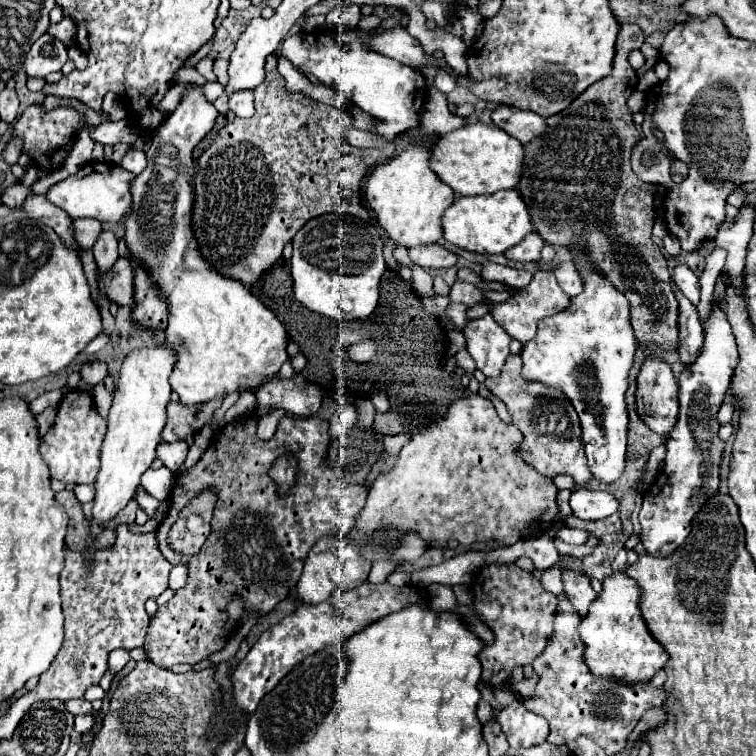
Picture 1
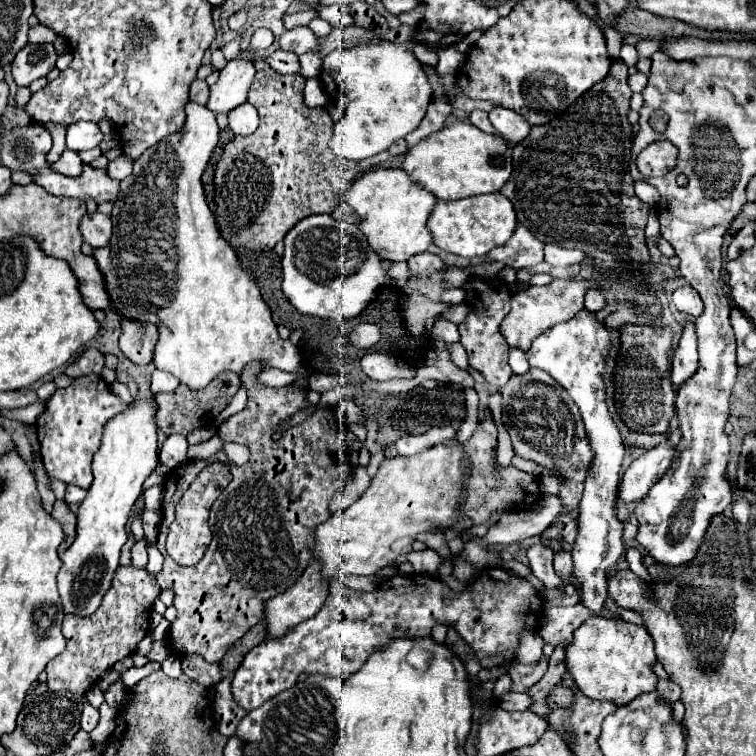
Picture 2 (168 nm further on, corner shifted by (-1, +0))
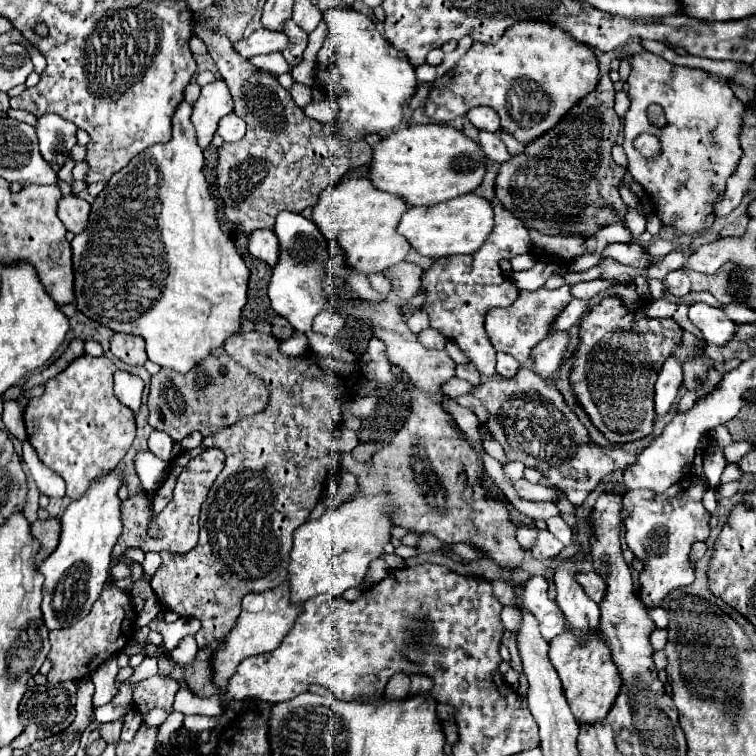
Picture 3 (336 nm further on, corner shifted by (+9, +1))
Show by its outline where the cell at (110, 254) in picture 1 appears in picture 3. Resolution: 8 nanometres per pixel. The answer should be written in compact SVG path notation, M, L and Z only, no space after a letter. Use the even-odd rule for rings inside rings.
M64 196L58 204L58 216L64 222L66 230L72 234L82 234L88 226L90 216L90 204L86 200L80 200L78 196Z

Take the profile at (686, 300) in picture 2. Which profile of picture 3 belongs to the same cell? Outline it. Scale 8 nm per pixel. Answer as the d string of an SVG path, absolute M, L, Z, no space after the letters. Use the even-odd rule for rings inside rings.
M694 302L690 306L688 318L702 332L706 342L722 346L732 340L736 324L720 308L708 306L704 302Z

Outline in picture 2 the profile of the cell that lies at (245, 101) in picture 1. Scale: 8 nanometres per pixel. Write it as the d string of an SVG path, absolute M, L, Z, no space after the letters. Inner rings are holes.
M244 103L230 111L228 127L234 135L250 135L258 127L258 113L254 111L254 107L250 107L250 103Z

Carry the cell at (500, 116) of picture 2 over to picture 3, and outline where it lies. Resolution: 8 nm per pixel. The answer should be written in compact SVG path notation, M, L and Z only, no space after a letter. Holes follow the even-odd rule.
M484 106L472 108L468 112L468 118L478 130L488 130L488 132L498 132L500 130L500 116L492 108L484 108Z

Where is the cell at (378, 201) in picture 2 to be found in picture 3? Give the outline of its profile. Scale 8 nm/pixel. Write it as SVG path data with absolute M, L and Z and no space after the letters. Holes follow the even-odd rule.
M345 178L320 194L312 220L330 240L336 240L344 248L348 264L356 272L372 274L402 262L410 252L412 246L408 246L408 240L396 230L408 208L410 206L402 198L396 198L396 194L376 190L370 178Z

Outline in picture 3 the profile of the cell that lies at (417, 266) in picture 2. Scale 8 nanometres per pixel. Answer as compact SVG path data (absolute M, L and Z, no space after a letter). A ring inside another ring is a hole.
M400 262L400 264L384 270L384 274L392 282L392 286L400 294L400 298L404 298L404 300L410 300L420 290L422 268L418 268L418 264Z

